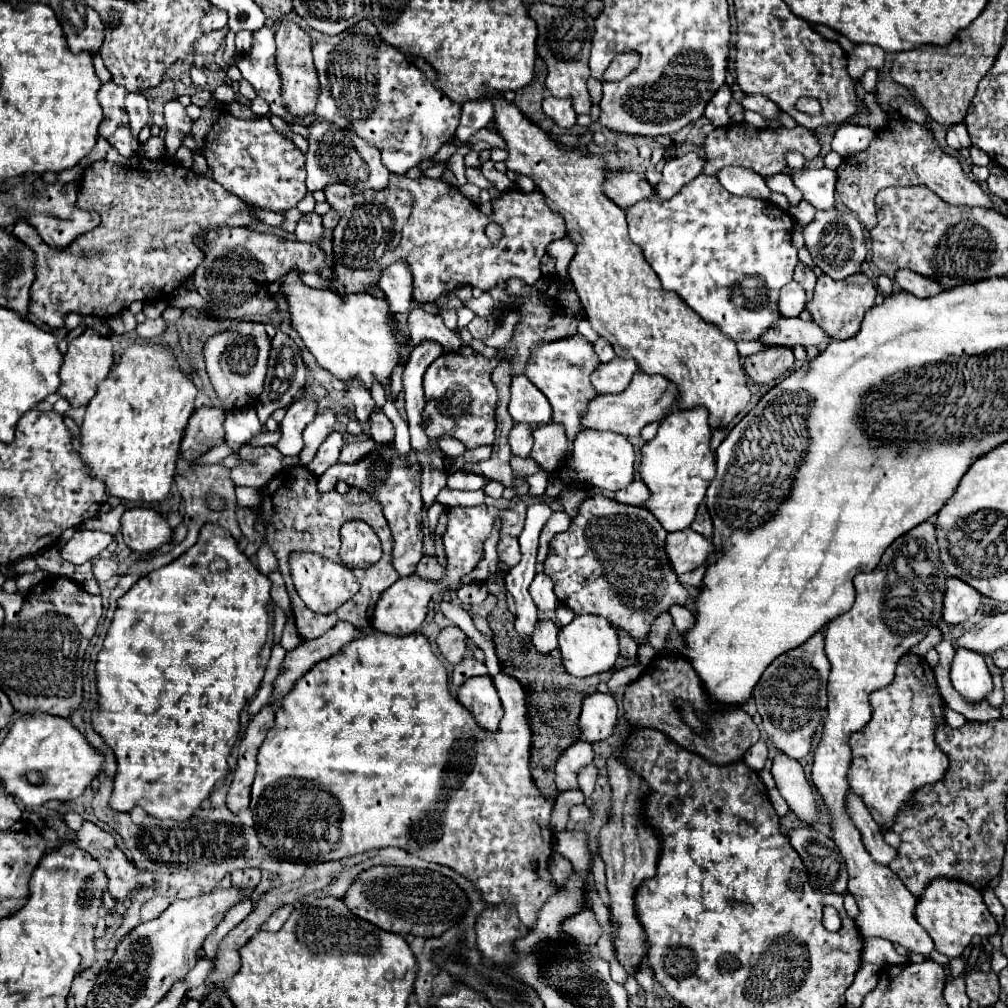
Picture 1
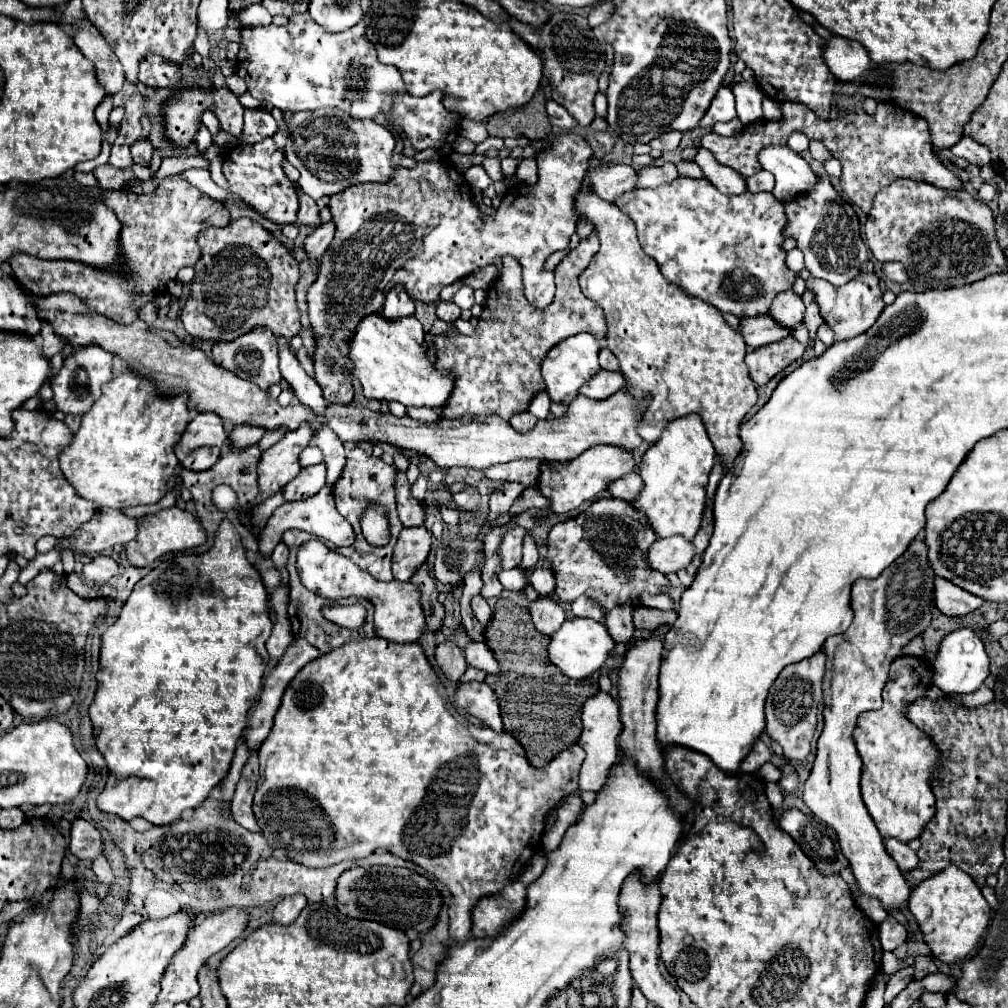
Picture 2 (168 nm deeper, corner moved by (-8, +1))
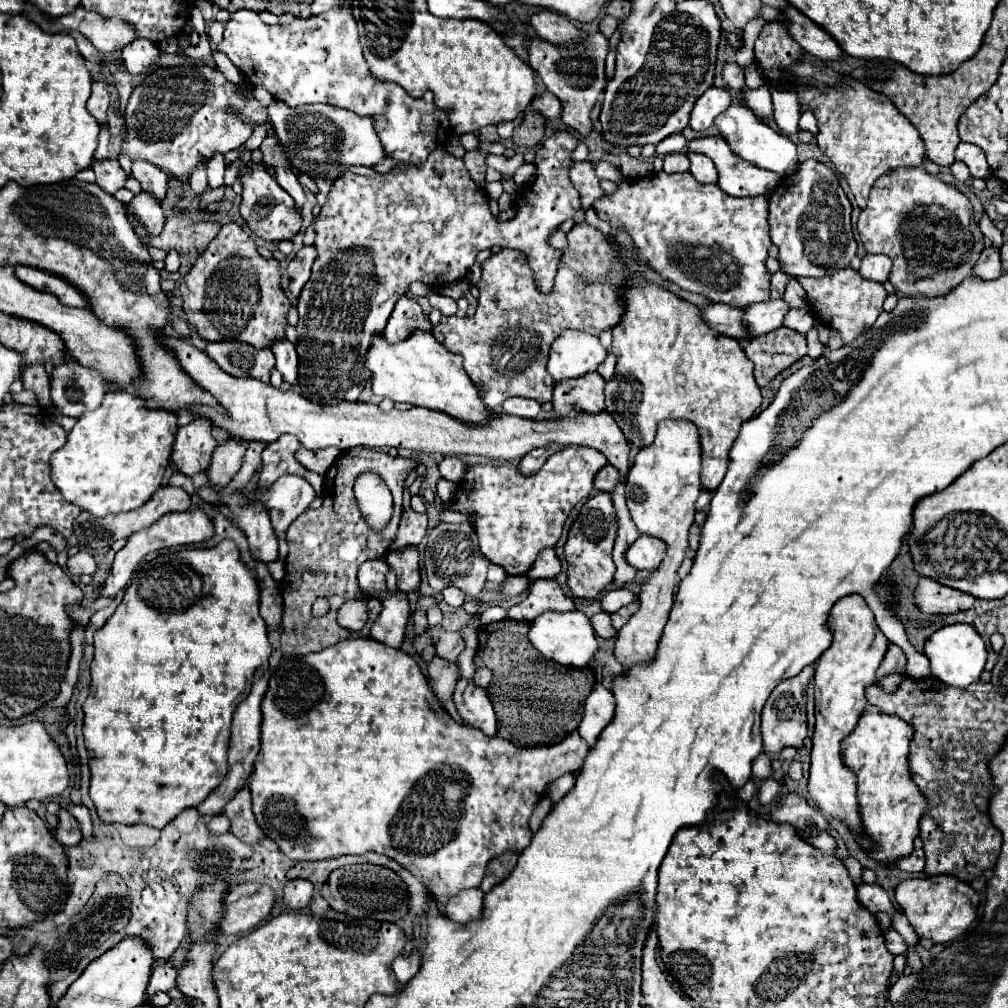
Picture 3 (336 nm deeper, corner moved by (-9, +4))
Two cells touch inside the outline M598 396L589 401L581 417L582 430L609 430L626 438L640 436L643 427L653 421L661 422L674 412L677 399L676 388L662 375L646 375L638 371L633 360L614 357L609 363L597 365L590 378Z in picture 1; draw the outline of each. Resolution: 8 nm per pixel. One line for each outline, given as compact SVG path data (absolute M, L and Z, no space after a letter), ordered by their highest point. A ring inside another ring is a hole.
M614 357L609 363L597 365L590 381L598 394L616 394L625 391L638 368L633 360Z
M637 370L622 393L598 394L589 401L585 413L582 413L581 429L609 430L626 438L640 436L643 427L653 421L661 422L666 415L674 412L676 399L676 388L669 380L665 380L665 377L646 375Z

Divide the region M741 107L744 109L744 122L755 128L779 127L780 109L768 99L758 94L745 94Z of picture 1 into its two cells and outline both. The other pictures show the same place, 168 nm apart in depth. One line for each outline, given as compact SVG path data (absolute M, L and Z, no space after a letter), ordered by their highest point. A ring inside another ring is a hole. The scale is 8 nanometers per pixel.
M745 94L740 105L744 111L754 111L768 118L772 121L772 127L779 127L778 115L780 115L780 109L768 97L758 94Z
M744 111L744 122L755 128L768 128L772 125L772 121L754 111Z

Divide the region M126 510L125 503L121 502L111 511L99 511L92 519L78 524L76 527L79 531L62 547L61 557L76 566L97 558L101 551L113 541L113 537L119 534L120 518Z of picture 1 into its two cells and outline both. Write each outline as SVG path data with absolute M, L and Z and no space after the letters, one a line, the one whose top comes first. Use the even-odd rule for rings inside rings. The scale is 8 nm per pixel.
M121 502L118 506L111 509L111 511L99 511L99 513L92 517L92 519L88 519L83 523L78 524L76 527L80 531L84 531L85 529L99 529L100 531L104 530L107 531L107 533L111 533L112 535L117 536L121 528L120 518L123 517L122 515L126 510L127 508L125 507L125 503Z
M79 530L62 547L60 555L70 563L80 566L97 558L101 551L113 541L113 537L115 536L104 530Z

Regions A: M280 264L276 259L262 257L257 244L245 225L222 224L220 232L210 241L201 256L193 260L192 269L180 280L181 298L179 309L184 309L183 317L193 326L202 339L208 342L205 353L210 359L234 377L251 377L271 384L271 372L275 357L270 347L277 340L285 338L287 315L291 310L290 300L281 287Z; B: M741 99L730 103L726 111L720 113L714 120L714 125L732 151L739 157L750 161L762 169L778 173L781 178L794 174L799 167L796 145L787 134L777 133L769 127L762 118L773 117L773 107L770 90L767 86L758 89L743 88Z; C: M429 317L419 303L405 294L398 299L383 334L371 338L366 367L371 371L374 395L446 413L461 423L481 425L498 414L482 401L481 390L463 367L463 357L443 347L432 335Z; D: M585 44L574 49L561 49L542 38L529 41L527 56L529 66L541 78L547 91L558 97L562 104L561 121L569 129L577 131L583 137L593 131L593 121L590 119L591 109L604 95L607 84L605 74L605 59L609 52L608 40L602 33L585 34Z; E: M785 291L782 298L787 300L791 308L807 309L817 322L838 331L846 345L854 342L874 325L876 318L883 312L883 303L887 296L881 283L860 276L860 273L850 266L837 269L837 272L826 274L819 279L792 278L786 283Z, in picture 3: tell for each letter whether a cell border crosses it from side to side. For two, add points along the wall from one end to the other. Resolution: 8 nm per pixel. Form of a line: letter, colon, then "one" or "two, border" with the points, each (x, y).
A: two, border (208, 342), (240, 340), (257, 348), (266, 346), (269, 348)
B: two, border (741, 100), (751, 109), (761, 118)
C: two, border (430, 332), (415, 329), (396, 343), (387, 340), (383, 334)
D: one
E: two, border (797, 278), (797, 282), (805, 292), (807, 308)

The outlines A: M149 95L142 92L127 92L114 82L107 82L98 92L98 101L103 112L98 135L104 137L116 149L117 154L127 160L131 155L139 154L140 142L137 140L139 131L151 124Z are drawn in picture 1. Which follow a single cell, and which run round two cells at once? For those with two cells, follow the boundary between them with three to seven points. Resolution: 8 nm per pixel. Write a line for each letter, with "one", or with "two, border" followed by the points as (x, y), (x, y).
A: two, border (128, 92), (125, 95), (128, 129), (136, 138)

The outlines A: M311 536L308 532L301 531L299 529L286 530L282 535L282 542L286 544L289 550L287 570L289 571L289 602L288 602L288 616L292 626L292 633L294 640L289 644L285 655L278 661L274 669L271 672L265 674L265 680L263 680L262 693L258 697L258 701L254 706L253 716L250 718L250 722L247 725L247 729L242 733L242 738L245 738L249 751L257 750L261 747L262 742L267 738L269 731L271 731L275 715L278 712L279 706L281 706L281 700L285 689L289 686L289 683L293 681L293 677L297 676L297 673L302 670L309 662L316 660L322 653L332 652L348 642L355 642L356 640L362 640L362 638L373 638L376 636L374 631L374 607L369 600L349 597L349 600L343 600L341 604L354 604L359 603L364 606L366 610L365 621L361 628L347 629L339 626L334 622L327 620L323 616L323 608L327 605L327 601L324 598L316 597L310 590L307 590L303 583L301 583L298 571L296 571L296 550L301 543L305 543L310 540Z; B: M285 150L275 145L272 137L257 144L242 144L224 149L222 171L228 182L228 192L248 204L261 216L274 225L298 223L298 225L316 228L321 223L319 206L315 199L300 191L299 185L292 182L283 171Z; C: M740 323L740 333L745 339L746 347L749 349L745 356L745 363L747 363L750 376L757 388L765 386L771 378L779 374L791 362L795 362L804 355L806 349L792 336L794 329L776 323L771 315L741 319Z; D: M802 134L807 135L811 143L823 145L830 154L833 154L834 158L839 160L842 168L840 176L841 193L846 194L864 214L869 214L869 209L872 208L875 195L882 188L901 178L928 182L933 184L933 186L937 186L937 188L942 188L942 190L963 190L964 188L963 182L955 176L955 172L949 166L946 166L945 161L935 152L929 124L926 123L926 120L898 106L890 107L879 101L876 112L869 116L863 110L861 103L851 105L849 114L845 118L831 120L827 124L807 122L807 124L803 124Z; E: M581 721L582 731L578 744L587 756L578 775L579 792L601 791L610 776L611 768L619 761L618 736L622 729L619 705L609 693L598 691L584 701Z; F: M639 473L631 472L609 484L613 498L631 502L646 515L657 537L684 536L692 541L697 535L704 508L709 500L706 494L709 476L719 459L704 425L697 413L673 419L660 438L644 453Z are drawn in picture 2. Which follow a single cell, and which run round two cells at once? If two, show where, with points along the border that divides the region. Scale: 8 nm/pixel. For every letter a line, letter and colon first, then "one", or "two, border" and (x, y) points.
A: two, border (294, 639), (297, 637), (306, 639), (321, 653)
B: two, border (300, 191), (298, 194), (298, 222)
C: two, border (791, 336), (788, 335), (777, 341), (772, 341), (749, 350)
D: one
E: one
F: two, border (638, 473), (642, 479), (643, 486), (632, 502)

